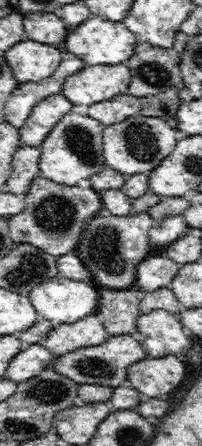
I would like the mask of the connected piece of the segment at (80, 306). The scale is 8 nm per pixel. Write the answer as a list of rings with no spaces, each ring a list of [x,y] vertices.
[[[53,278],[36,286],[30,302],[37,315],[46,318],[53,327],[73,324],[98,313],[99,297],[94,283]]]

